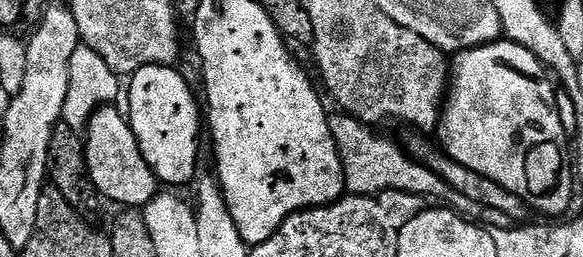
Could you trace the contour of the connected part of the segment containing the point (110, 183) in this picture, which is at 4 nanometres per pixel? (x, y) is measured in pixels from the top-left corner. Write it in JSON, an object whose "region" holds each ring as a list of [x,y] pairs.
{"region":[[[108,106],[99,108],[93,114],[93,118],[88,122],[85,129],[85,151],[87,154],[87,165],[90,168],[91,181],[93,186],[97,186],[100,197],[104,201],[112,200],[124,209],[142,209],[157,193],[161,185],[155,179],[155,172],[147,165],[147,162],[141,150],[137,138],[133,134],[128,117],[122,111],[118,112],[118,107]]]}

